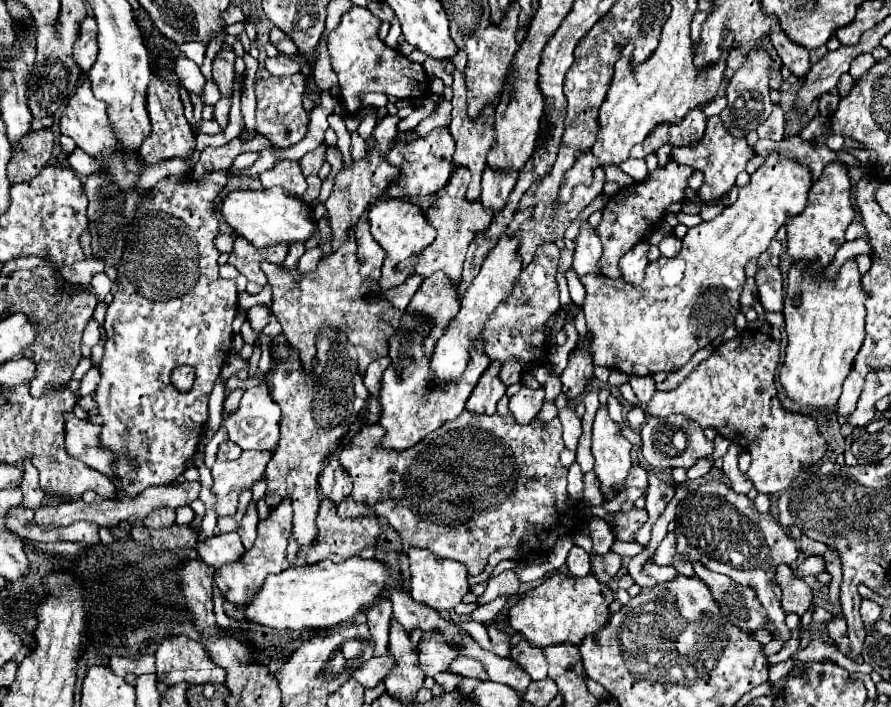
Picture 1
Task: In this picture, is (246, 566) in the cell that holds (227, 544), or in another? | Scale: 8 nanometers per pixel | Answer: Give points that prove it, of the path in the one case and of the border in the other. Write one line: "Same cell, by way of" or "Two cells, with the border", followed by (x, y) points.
Two cells, with the border (214, 570), (222, 568), (223, 565), (234, 564), (235, 561), (239, 561), (239, 559), (241, 559), (243, 553), (245, 553), (246, 550)

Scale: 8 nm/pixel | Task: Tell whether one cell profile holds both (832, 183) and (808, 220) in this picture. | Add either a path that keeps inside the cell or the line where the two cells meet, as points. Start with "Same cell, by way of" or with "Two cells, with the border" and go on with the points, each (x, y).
Same cell, by way of (835, 193), (820, 210), (807, 213)

